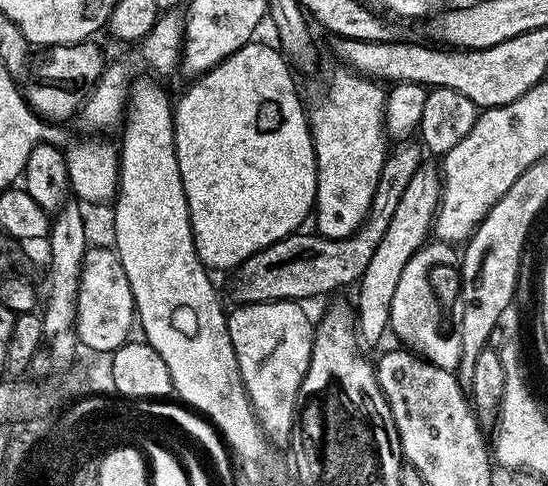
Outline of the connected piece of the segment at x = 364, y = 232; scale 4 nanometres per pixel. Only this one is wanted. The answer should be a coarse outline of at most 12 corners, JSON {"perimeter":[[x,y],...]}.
{"perimeter":[[387,155],[356,232],[297,232],[250,255],[238,302],[306,298],[357,283],[424,160]]}

